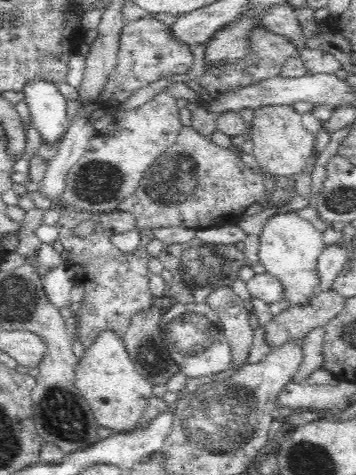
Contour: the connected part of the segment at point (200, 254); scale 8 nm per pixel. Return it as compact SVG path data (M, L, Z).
M196 238L183 244L165 245L158 259L173 276L167 294L175 302L182 304L206 303L207 296L214 290L232 286L232 282L239 278L242 268L251 268L254 265L252 249L240 249L236 244L207 244Z

